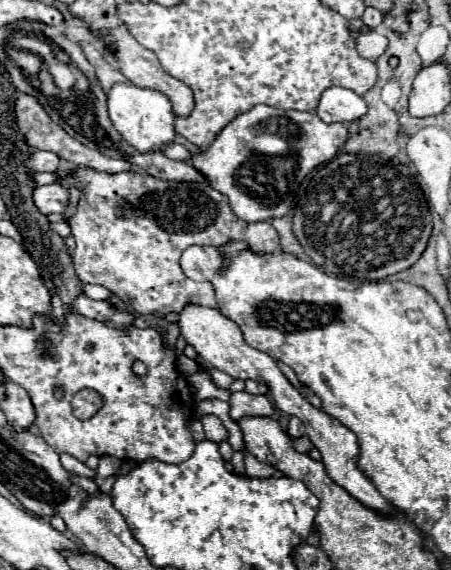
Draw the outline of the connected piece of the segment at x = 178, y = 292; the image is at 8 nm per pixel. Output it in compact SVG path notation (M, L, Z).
M80 168L80 170L76 170L76 176L74 176L74 178L72 178L72 176L60 178L60 184L62 184L62 186L80 186L80 188L82 188L82 198L80 198L80 202L78 202L78 206L76 206L76 212L74 212L74 216L68 220L68 224L70 224L70 228L72 228L72 236L74 236L74 240L76 240L76 250L72 252L72 260L74 260L74 268L76 268L78 278L80 278L84 284L86 284L86 282L88 282L88 284L100 284L100 286L112 290L112 292L124 302L124 306L126 306L128 310L134 310L136 314L182 312L182 310L184 310L186 306L190 306L190 304L208 306L208 308L218 308L214 286L212 286L210 282L194 282L194 280L186 278L186 274L184 274L182 268L180 268L180 262L178 262L178 260L180 260L182 252L184 252L188 246L194 246L194 244L196 244L196 246L216 246L216 248L220 248L220 246L226 246L226 244L230 244L230 242L246 242L248 248L250 248L252 252L256 252L256 254L270 254L270 252L280 250L280 238L278 238L278 232L274 230L272 224L268 224L268 222L254 222L254 224L248 224L248 222L240 220L240 218L232 212L232 208L230 208L230 204L228 204L228 198L226 198L224 194L216 192L208 182L202 182L202 184L198 184L198 182L162 182L162 180L158 180L158 178L150 178L148 174L140 174L140 172L134 172L134 174L102 174L102 172L96 172L96 170Z

